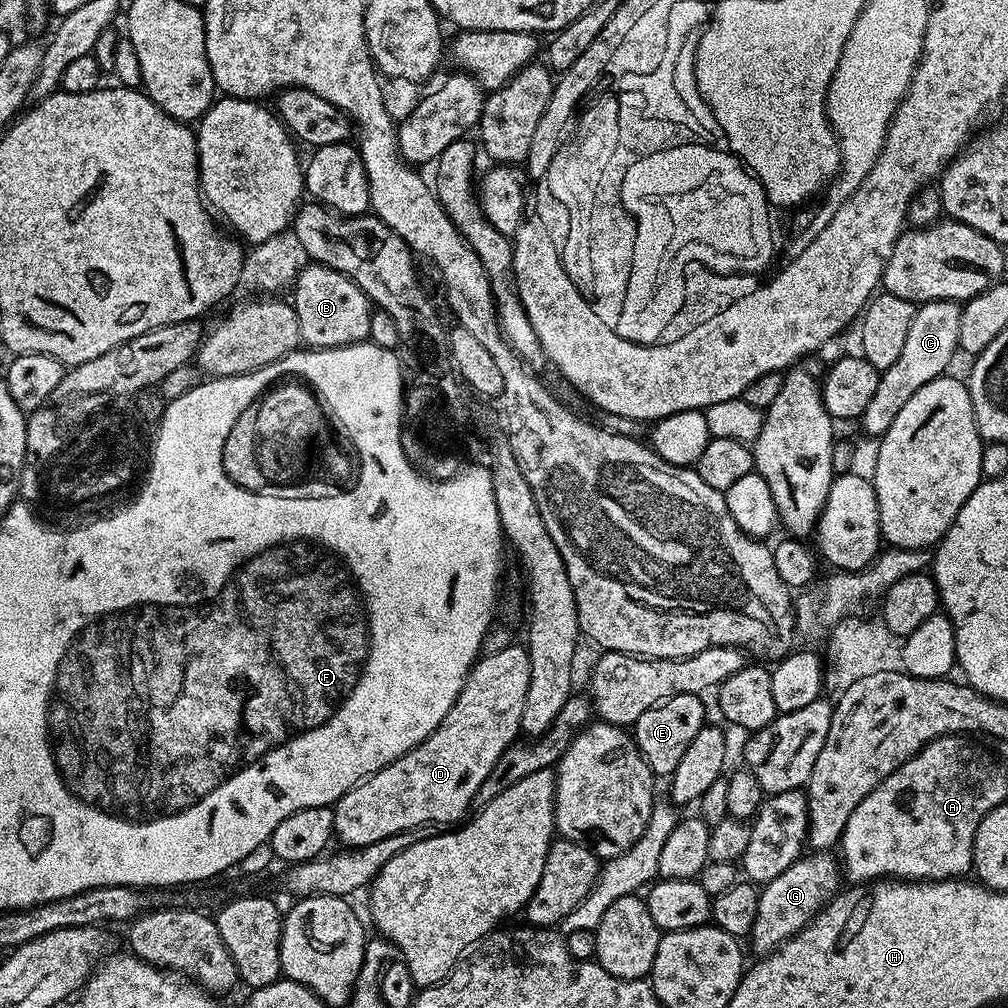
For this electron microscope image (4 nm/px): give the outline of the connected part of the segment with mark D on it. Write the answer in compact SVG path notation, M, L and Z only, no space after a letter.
M514 642L493 656L481 655L468 671L468 681L458 694L446 718L418 746L402 754L394 762L355 784L342 799L337 800L332 814L335 839L348 848L364 848L390 834L430 823L452 826L465 819L464 811L473 807L478 786L486 782L500 755L521 735L522 710L526 706L526 690L530 690L530 658L527 647Z

